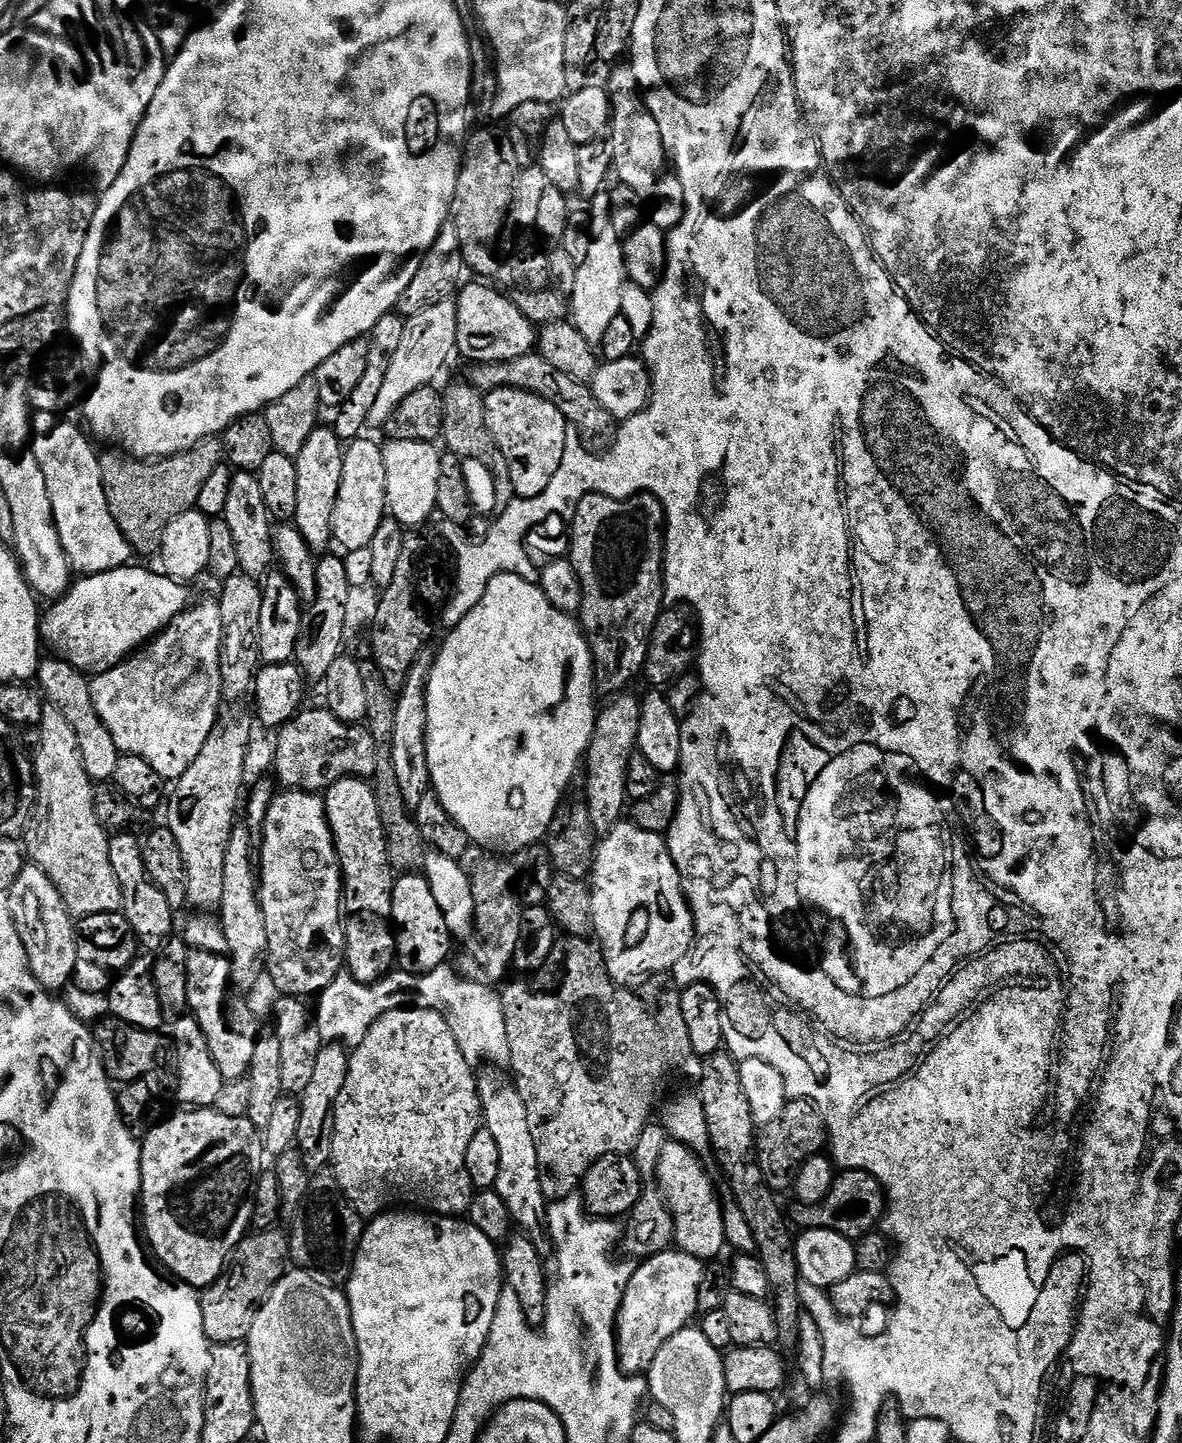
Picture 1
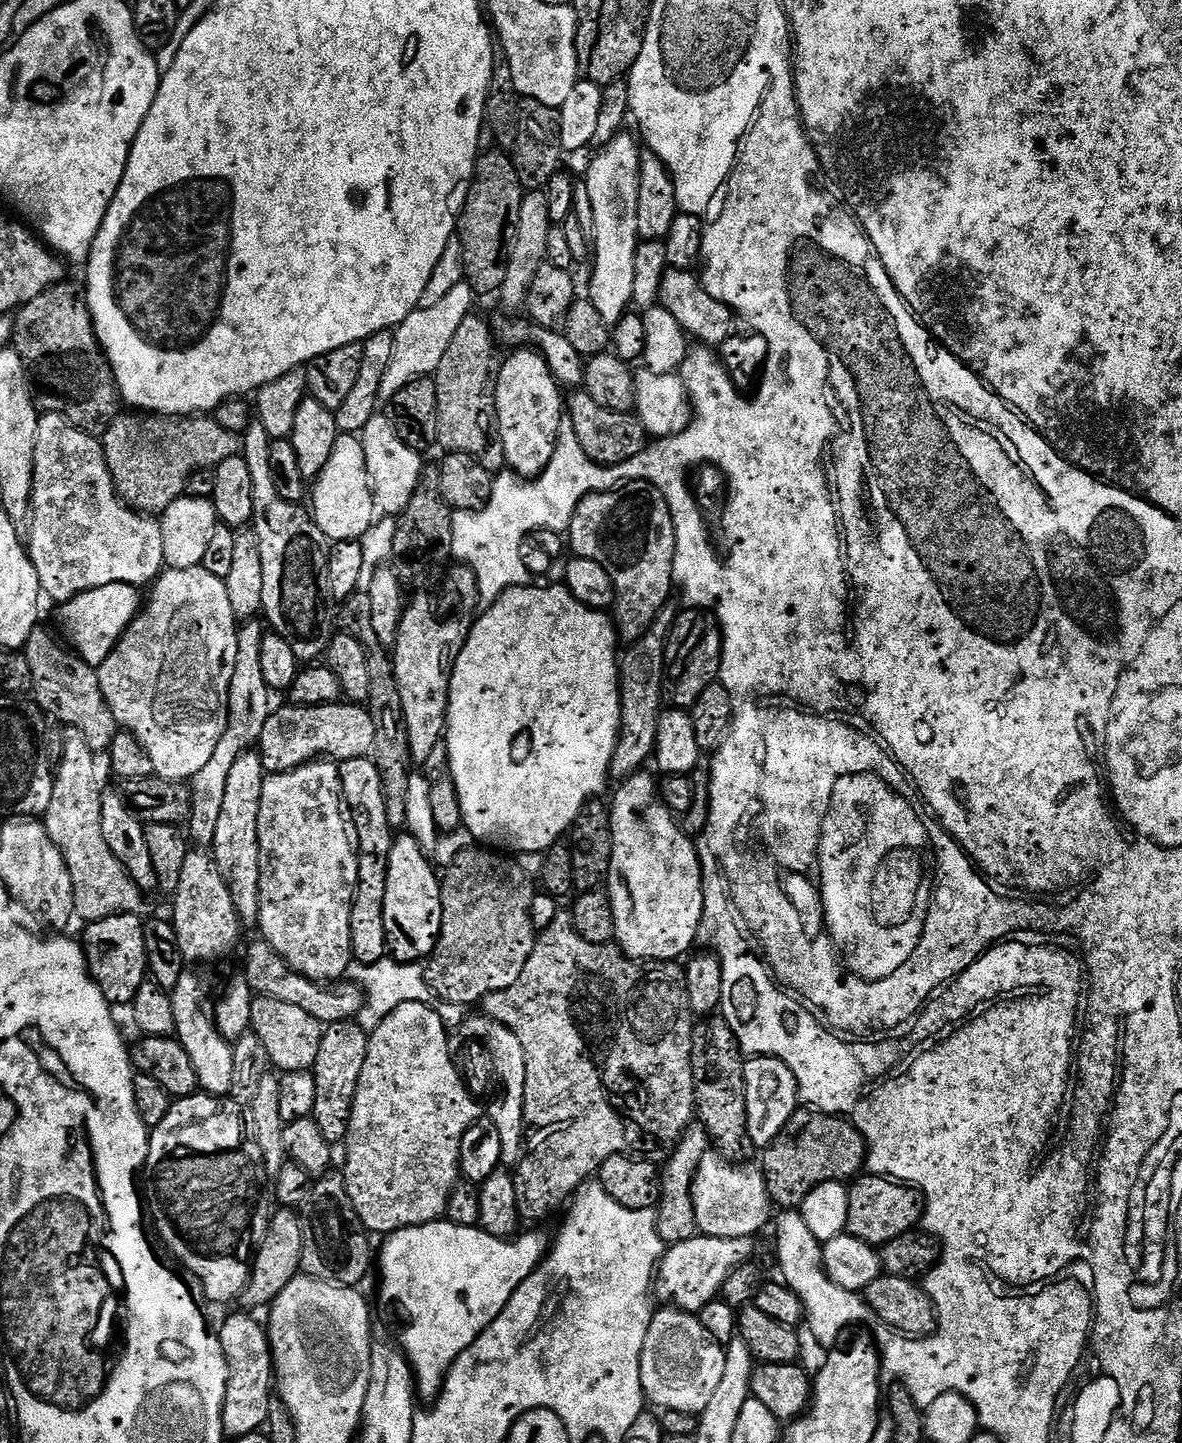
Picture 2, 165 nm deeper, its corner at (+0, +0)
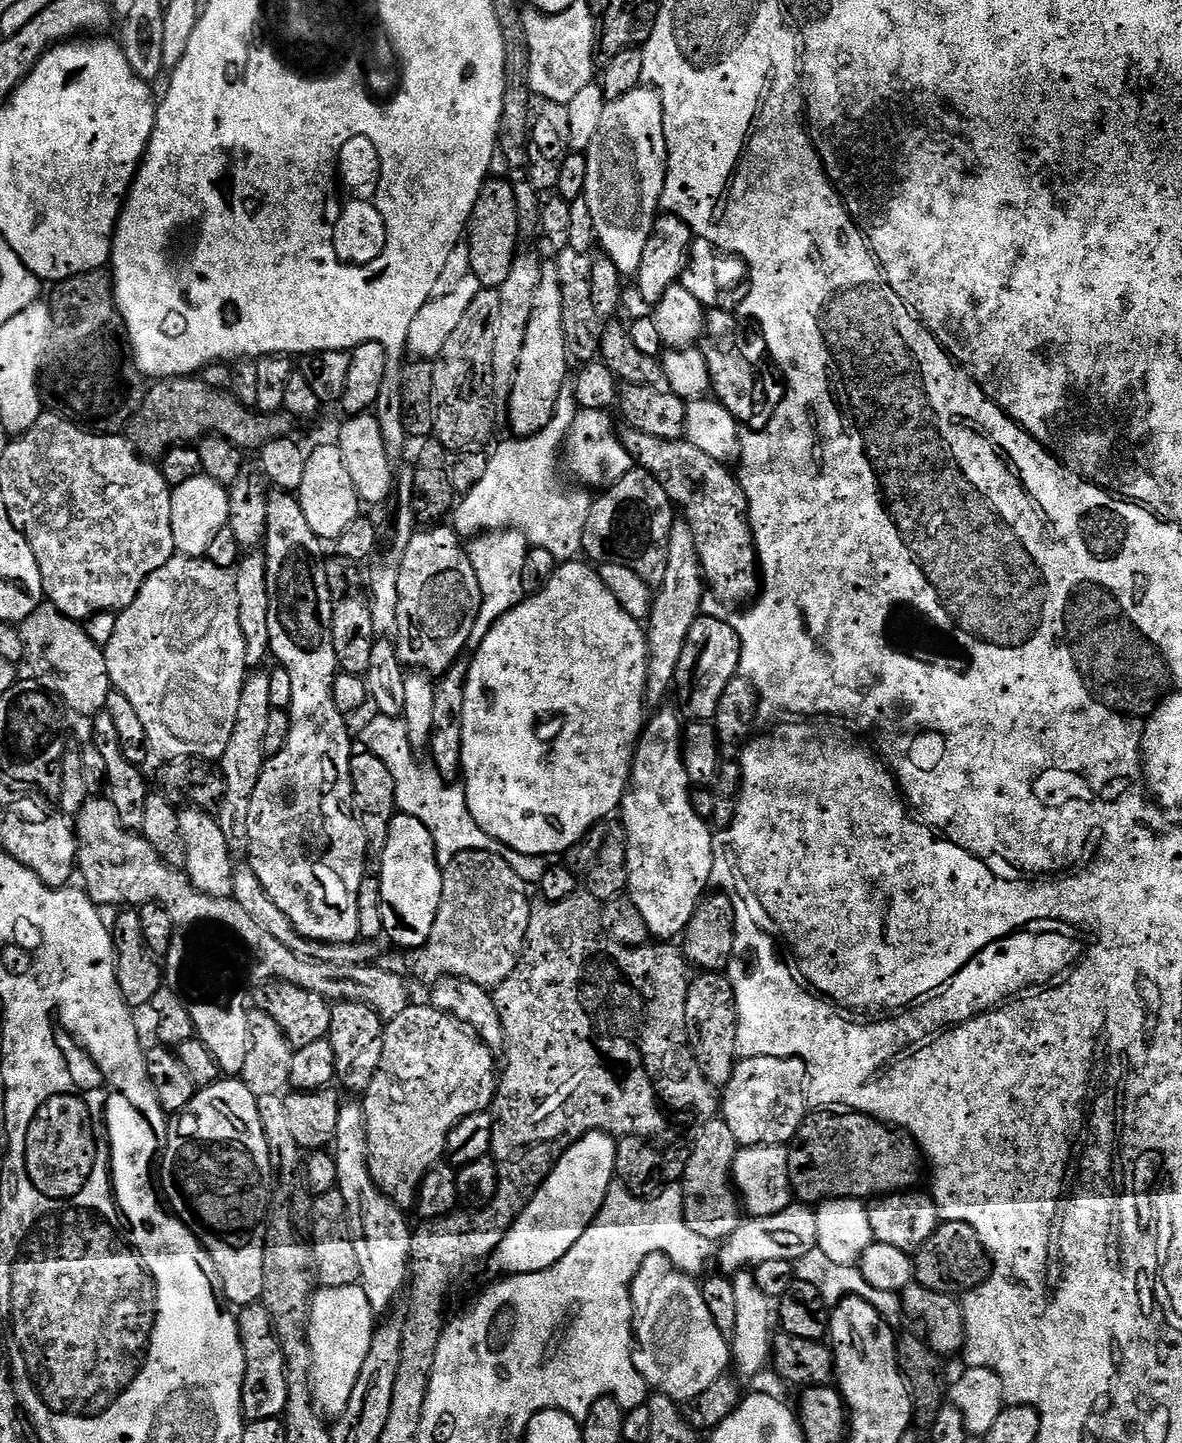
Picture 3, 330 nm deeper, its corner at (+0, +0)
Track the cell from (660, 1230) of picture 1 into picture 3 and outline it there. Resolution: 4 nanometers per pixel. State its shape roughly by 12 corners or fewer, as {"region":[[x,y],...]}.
{"region":[[723,1118],[691,1141],[686,1226],[723,1242],[742,1223]]}

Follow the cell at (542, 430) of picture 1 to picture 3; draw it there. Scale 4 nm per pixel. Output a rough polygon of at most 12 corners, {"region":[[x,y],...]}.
{"region":[[545,263],[506,405],[538,434],[565,388],[562,280]]}

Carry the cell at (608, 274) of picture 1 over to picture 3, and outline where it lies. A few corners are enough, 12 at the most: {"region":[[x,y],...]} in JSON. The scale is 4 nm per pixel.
{"region":[[662,98],[607,101],[583,200],[635,277],[668,169]]}

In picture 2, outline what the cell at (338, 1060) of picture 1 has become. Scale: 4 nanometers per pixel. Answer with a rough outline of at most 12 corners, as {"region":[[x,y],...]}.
{"region":[[325,1027],[311,1118],[326,1142],[348,1139],[369,1033]]}

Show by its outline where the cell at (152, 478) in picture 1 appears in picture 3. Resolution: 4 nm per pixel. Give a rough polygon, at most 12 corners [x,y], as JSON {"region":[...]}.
{"region":[[203,379],[157,380],[126,429],[149,462],[222,436],[241,452],[293,435],[283,411]]}

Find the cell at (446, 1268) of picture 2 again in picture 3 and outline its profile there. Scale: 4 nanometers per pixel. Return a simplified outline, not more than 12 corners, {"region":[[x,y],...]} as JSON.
{"region":[[591,1132],[512,1223],[490,1264],[554,1266],[600,1213],[616,1140]]}

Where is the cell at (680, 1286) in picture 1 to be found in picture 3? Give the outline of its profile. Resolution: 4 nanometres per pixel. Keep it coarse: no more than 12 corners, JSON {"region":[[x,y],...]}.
{"region":[[799,1202],[745,1219],[719,1245],[719,1271],[795,1262],[814,1250],[815,1211]]}

